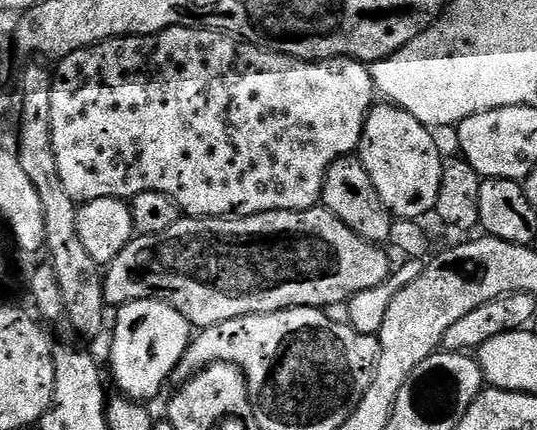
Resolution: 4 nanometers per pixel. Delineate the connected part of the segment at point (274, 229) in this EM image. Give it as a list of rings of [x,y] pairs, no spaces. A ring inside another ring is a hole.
[[[319,205],[309,207],[307,211],[269,211],[259,215],[249,215],[243,219],[237,217],[227,217],[224,219],[192,219],[189,217],[179,218],[168,233],[160,233],[156,236],[138,235],[131,239],[129,245],[120,252],[114,260],[105,268],[102,284],[104,285],[104,297],[107,304],[121,305],[140,301],[141,299],[159,299],[172,309],[176,309],[190,322],[191,328],[201,329],[210,327],[213,323],[223,323],[232,321],[232,317],[244,317],[245,315],[263,315],[264,313],[276,313],[277,311],[287,311],[289,307],[317,307],[319,309],[331,309],[337,303],[345,304],[356,293],[372,289],[376,285],[387,282],[392,275],[390,259],[382,252],[381,246],[367,243],[361,239],[351,227],[344,225],[340,217],[333,215],[331,211]]]

